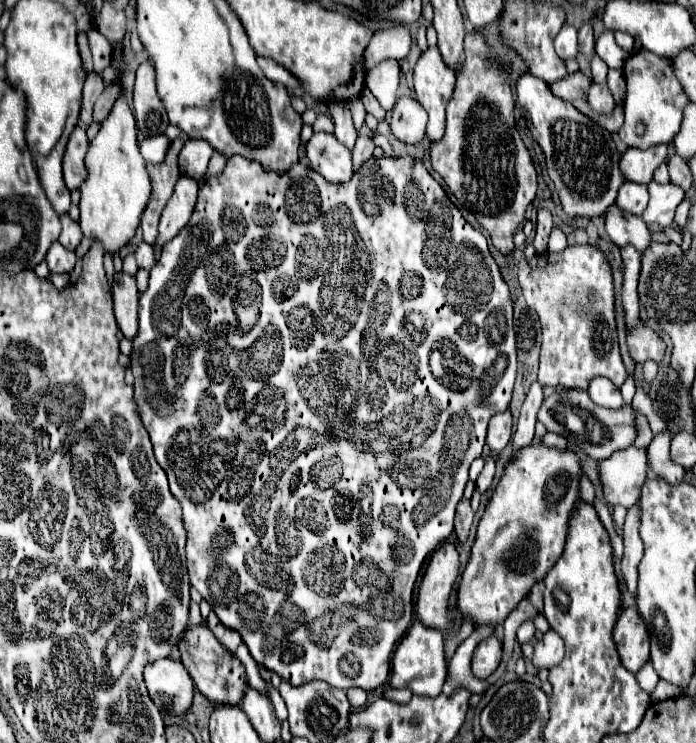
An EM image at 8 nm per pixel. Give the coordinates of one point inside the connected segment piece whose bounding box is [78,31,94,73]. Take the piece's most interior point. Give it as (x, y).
(82, 37)

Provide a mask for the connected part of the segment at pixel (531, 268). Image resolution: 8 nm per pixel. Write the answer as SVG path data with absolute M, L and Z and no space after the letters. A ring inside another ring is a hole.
M572 245L556 255L542 253L532 259L522 259L518 265L518 281L528 307L532 307L538 313L542 325L538 383L564 389L588 389L590 379L594 377L606 377L616 387L620 387L626 381L626 369L620 359L614 321L612 271L600 249L592 245Z

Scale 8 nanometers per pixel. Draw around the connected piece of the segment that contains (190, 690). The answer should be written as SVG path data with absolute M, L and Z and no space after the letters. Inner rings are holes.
M156 659L144 669L144 679L154 705L164 715L180 717L188 713L194 697L194 683L178 659Z

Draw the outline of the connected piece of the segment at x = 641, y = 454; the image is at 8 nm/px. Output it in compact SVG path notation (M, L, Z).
M628 447L600 461L604 501L612 507L622 505L626 509L638 503L640 487L646 481L646 471L648 471L646 449Z

